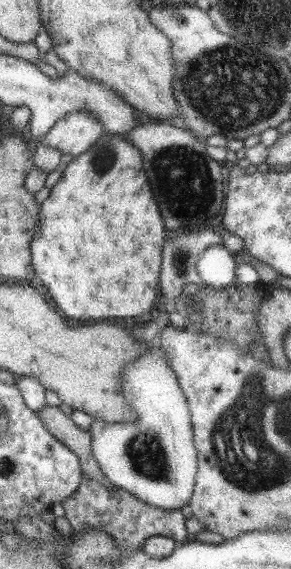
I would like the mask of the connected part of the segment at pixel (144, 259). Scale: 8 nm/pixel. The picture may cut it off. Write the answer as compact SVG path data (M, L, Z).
M104 134L97 140L96 144L87 148L85 152L71 159L63 168L61 178L53 184L49 194L40 204L39 220L33 230L31 242L29 244L29 254L31 267L35 270L35 276L43 282L43 286L49 290L49 298L53 304L61 310L63 316L67 316L67 321L73 324L83 324L85 320L97 320L97 318L133 318L139 314L147 312L155 300L157 290L157 276L159 276L159 262L161 262L161 248L165 244L165 226L159 216L159 210L153 202L153 196L149 192L147 178L141 170L141 160L143 156L135 146L128 144L122 136Z

